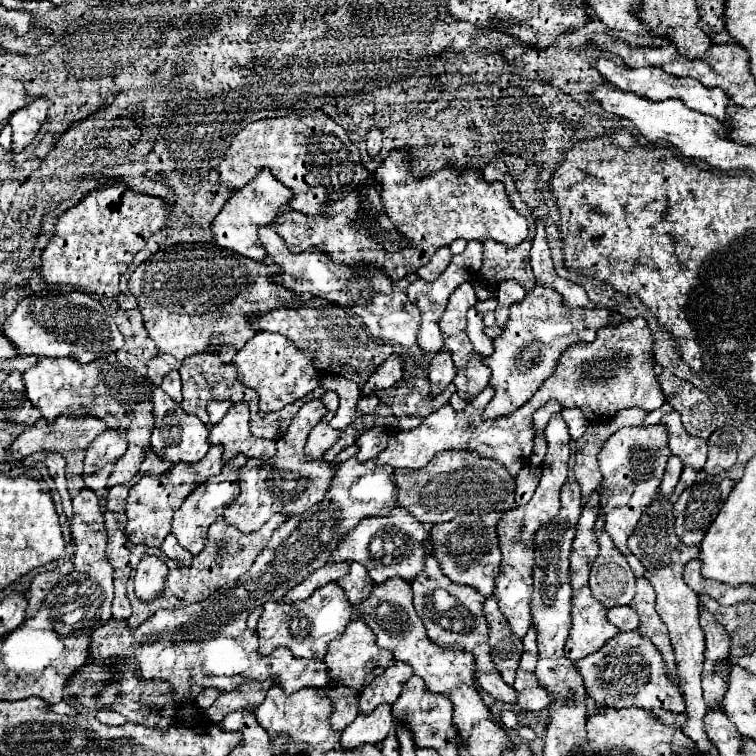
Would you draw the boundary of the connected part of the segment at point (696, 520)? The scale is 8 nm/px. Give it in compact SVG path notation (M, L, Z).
M700 471L696 481L688 489L682 491L682 495L678 497L674 505L674 517L676 517L676 535L682 539L684 545L698 545L702 541L708 525L716 519L732 487L734 487L734 481L728 479L726 475L708 475Z

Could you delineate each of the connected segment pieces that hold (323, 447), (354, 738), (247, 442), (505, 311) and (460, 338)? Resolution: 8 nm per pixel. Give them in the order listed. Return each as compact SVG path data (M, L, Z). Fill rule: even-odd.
M318 423L316 427L312 427L310 435L308 435L308 443L306 443L306 457L310 461L322 459L322 455L336 443L336 439L340 439L342 431L340 429L332 429L328 423Z
M380 705L376 707L374 713L370 715L358 715L344 731L340 737L340 743L344 745L346 751L356 749L360 745L378 745L390 729L394 727L392 715L390 715L390 705Z
M234 403L220 423L210 427L208 445L222 445L222 461L228 463L238 453L254 459L270 459L276 453L276 441L254 439L250 433L250 411L246 403Z
M504 281L504 283L500 283L500 287L496 291L498 307L494 311L496 313L496 325L500 329L506 327L506 321L508 321L512 303L520 303L520 299L524 299L524 295L526 295L526 291L516 281Z
M462 283L448 299L448 307L446 311L442 313L442 319L440 319L440 331L442 331L442 337L444 337L444 347L450 349L452 353L452 361L456 365L456 377L454 377L454 385L456 385L456 391L458 395L464 399L464 401L472 401L486 385L488 385L488 379L490 379L490 371L488 367L482 363L482 357L474 351L468 335L466 335L466 311L470 307L476 305L476 293L474 293L474 287L472 283Z

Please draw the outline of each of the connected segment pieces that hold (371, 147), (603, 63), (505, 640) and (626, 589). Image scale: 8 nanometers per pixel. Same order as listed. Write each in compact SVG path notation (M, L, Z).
M372 127L368 133L366 133L366 145L368 145L368 155L370 157L376 157L382 149L382 131L378 127Z
M596 59L596 69L604 75L604 79L608 83L612 83L614 87L618 87L620 91L632 91L640 97L648 97L652 101L664 101L664 99L680 99L686 103L686 107L702 111L704 115L712 115L720 121L726 119L726 107L732 103L732 99L726 97L726 93L722 89L708 89L704 85L700 85L696 79L676 79L674 75L668 75L664 71L660 71L658 67L642 67L642 69L628 69L628 67L618 67L616 63L612 63L610 59Z
M488 597L484 601L484 617L490 627L490 655L496 665L496 671L508 685L512 685L522 655L522 639L512 635L494 597Z
M602 517L596 519L594 531L600 551L590 569L590 591L608 609L616 605L628 605L634 597L636 577L624 555L614 547L612 539L604 531Z

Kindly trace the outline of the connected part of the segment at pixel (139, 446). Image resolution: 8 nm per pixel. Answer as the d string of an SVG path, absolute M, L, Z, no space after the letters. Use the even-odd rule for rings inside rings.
M40 359L36 367L24 373L26 393L34 407L40 409L42 419L46 423L54 423L58 417L78 417L80 409L90 409L90 415L96 419L110 419L106 429L112 431L130 431L126 433L128 449L116 461L108 480L108 487L122 485L130 481L150 451L150 435L154 427L152 405L150 405L150 389L152 381L146 375L134 375L132 381L106 381L106 373L110 365L102 359L92 361L88 365L80 365L74 359Z

